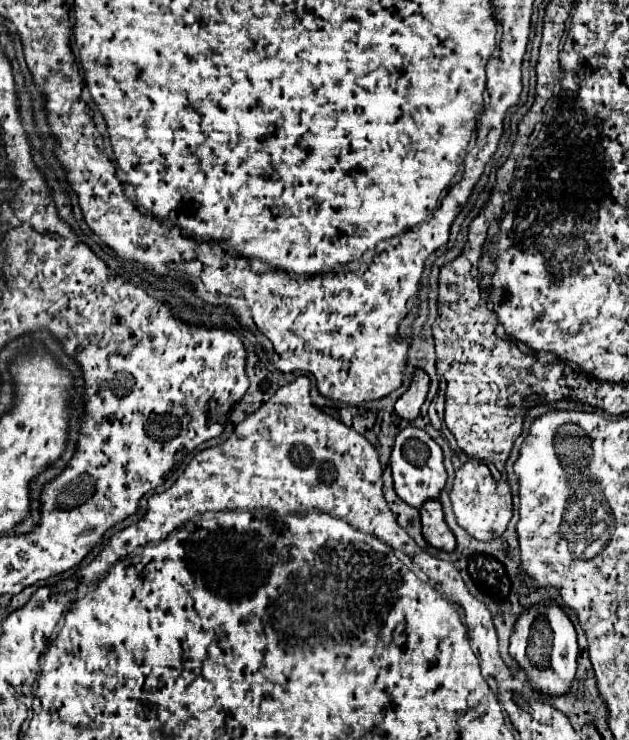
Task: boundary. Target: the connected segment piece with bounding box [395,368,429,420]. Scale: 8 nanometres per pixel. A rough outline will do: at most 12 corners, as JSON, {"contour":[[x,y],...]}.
{"contour":[[413,372],[409,390],[395,402],[397,416],[415,420],[425,402],[429,376]]}

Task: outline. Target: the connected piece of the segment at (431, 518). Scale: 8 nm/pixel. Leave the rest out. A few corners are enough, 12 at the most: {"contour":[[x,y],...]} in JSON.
{"contour":[[439,500],[423,504],[423,538],[451,552],[455,536],[445,522]]}

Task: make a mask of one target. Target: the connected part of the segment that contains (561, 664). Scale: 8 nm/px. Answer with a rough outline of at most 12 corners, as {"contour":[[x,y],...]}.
{"contour":[[557,602],[521,612],[509,654],[539,692],[569,692],[575,628]]}

